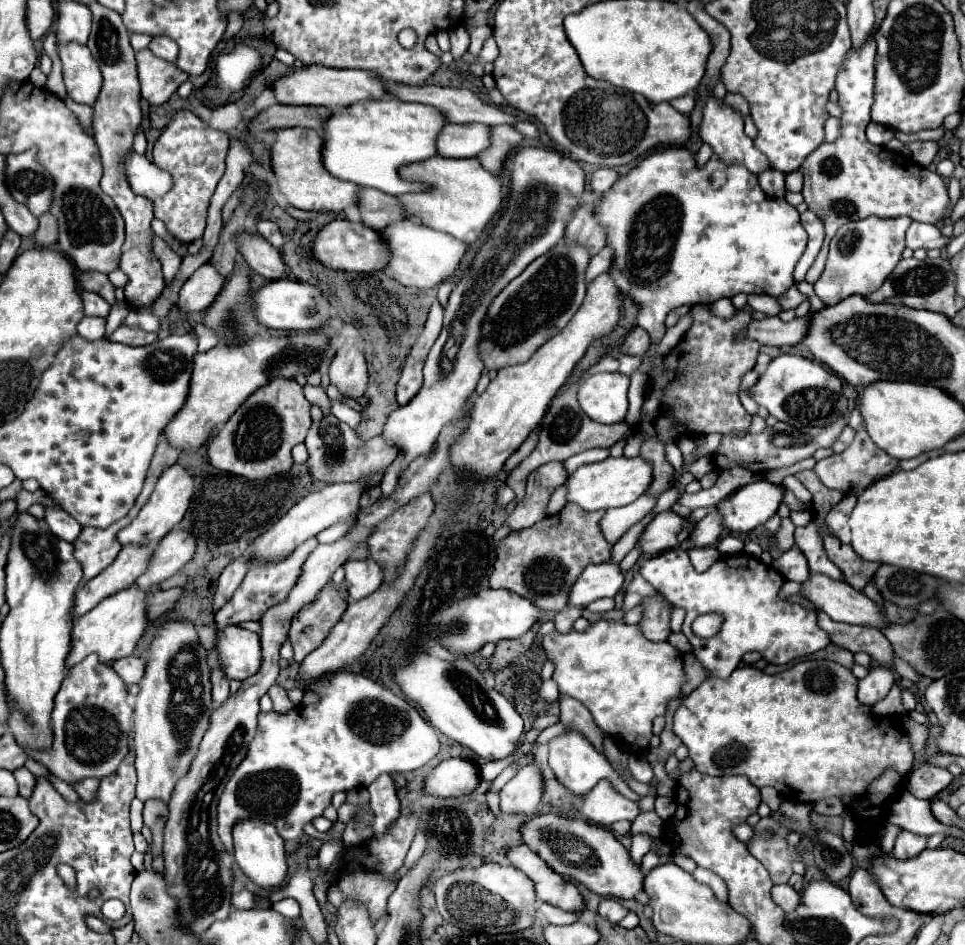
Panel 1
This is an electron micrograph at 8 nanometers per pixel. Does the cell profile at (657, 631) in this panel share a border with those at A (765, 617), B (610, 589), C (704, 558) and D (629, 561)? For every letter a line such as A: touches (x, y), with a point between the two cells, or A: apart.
A: touches (666, 598)
B: apart
C: apart
D: apart

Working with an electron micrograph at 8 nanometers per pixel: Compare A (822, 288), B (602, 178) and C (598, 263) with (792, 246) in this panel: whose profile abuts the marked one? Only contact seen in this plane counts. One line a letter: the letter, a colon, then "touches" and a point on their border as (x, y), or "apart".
A: apart
B: touches (609, 187)
C: touches (611, 257)

